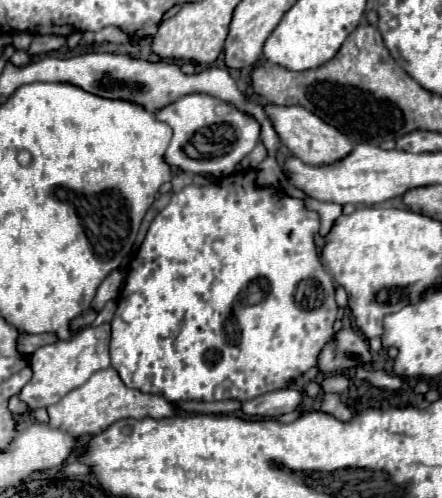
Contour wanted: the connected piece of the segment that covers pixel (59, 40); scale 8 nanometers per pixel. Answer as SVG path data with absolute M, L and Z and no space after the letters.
M36 36L36 40L32 40L28 48L28 54L48 54L57 51L62 44L66 44L64 36Z

